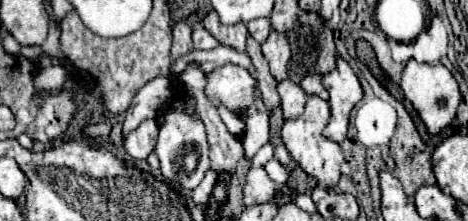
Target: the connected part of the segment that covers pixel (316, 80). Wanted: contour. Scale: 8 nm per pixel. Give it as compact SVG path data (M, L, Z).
M316 74L306 76L306 78L300 82L300 86L306 90L306 94L316 94L316 96L328 100L328 90L322 86L322 76L316 76Z

